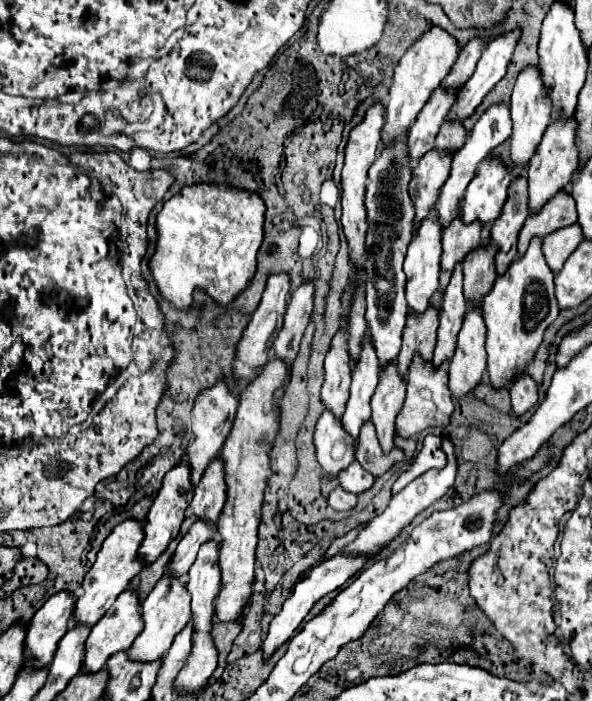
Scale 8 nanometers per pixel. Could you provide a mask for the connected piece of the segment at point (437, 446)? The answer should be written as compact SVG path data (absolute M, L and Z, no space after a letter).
M425 436L423 440L423 448L419 452L419 456L413 460L413 464L395 480L393 484L393 494L399 492L401 488L405 488L405 484L409 484L411 480L415 480L417 476L421 476L423 472L431 470L431 468L443 468L445 466L445 454L441 452L441 438L439 436Z

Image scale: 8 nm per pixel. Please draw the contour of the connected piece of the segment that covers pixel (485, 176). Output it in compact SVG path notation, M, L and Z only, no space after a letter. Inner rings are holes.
M485 160L485 164L481 164L477 176L467 188L465 202L461 206L463 224L493 224L497 216L501 216L501 208L507 200L507 188L511 180L513 176L509 176L509 170L501 160Z

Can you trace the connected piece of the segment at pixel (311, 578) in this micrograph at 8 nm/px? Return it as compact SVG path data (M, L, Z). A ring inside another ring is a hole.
M333 556L333 558L323 560L323 562L321 562L319 566L315 566L307 576L303 576L303 578L299 580L299 584L293 588L291 596L283 602L281 612L271 620L267 638L263 640L263 648L261 648L261 650L263 650L263 658L269 660L269 658L273 656L273 652L275 652L281 644L289 642L289 640L295 636L297 628L303 624L303 618L309 614L309 610L313 608L315 602L319 602L325 594L329 594L329 592L339 590L341 586L345 586L345 582L347 582L349 578L353 578L367 562L369 562L369 560L345 560L343 556Z

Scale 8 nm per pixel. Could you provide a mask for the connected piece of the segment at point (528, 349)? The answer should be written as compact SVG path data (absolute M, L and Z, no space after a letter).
M531 240L527 252L523 258L513 260L513 264L509 266L509 272L505 272L505 276L499 276L495 280L493 290L485 296L483 300L483 320L487 326L487 342L485 342L485 350L487 350L487 374L489 374L489 382L491 388L501 390L501 388L511 388L513 382L523 376L527 372L527 366L533 362L539 344L543 342L543 334L547 330L547 326L557 318L559 308L557 308L557 300L555 300L555 290L553 290L553 272L549 272L543 252L541 252L541 240Z

